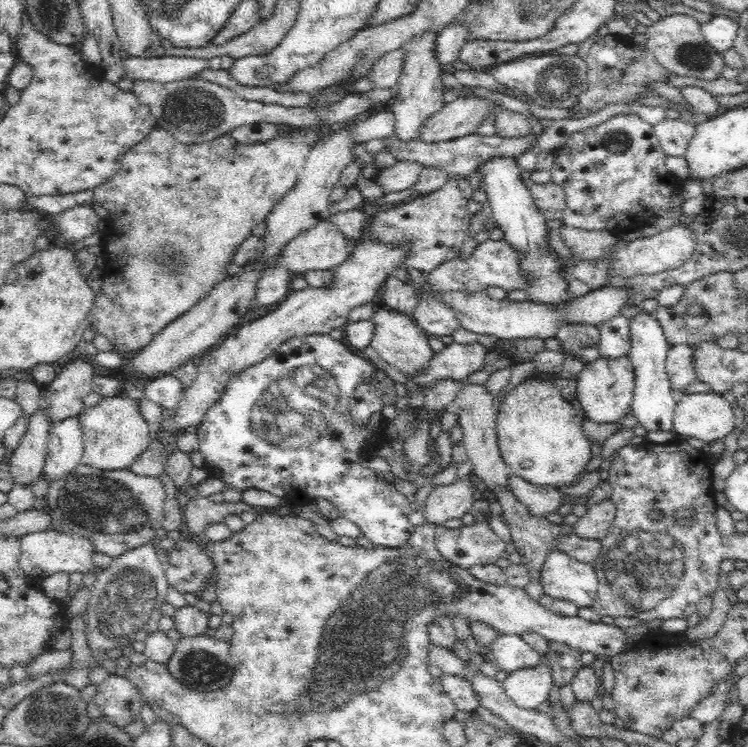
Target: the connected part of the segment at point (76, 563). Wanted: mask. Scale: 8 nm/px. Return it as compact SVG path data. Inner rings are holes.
M53 529L33 532L22 537L20 543L20 569L30 577L48 577L58 572L65 572L68 575L72 572L86 574L91 570L96 570L92 562L92 556L97 554L95 547L88 538L76 536L73 531L63 534Z

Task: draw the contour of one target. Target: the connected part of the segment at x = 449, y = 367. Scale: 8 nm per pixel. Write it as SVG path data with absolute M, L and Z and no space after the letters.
M455 341L439 352L434 353L427 365L409 380L421 386L420 392L426 392L426 388L442 378L464 382L470 374L484 366L484 356L489 352L478 341L472 344L459 344Z

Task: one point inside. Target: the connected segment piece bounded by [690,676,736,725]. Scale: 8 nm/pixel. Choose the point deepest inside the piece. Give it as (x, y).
(711, 708)

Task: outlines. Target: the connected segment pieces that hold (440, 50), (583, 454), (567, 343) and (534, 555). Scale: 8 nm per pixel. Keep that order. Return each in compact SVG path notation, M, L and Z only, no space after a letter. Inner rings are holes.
M466 25L446 26L439 33L433 50L438 67L450 66L459 59L460 49L467 44L469 34Z
M538 372L526 377L502 398L496 417L499 451L511 474L516 474L537 486L545 488L552 486L560 490L562 486L569 487L582 478L581 474L592 458L591 442L582 430L574 407L562 398L560 389L554 387L548 379L543 380L540 376L536 376L535 373Z
M564 323L557 328L554 336L562 346L565 356L573 354L582 358L584 364L600 358L600 335L597 325L586 325L586 323Z
M494 490L498 503L502 506L502 523L510 528L512 541L516 546L517 552L522 556L521 564L529 569L530 582L523 588L528 596L538 601L541 596L545 595L543 584L541 583L541 569L547 560L549 553L553 552L553 543L561 536L561 526L552 524L548 518L533 516L524 504L521 504L511 490Z

